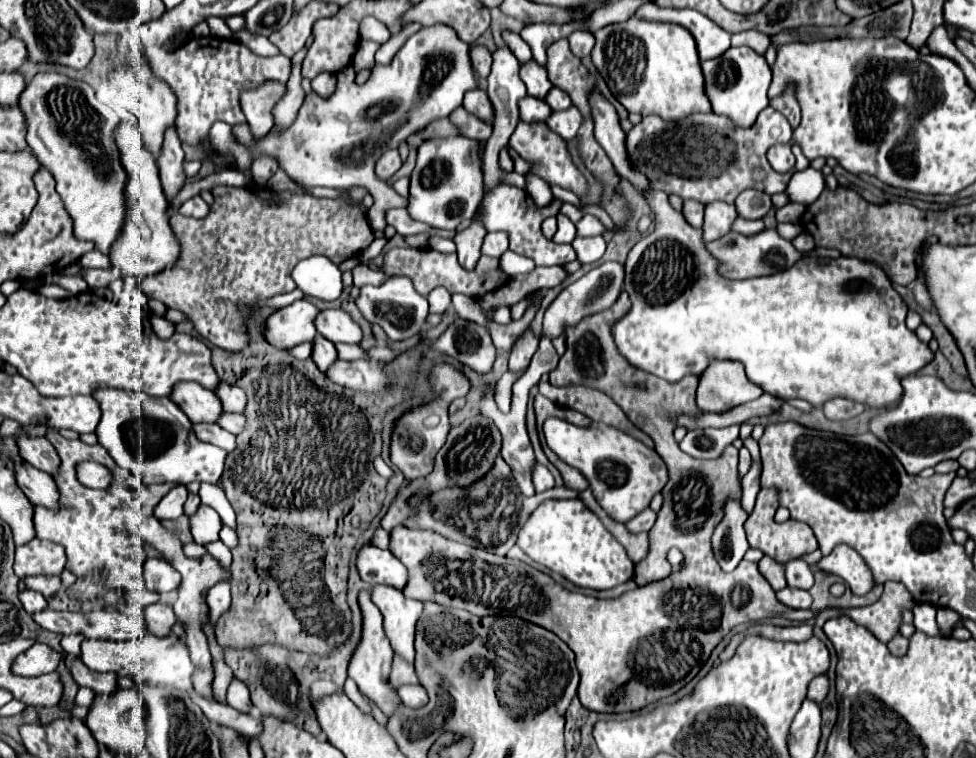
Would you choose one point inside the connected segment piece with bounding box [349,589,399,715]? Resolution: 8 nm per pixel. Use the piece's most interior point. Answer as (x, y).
(370, 663)

